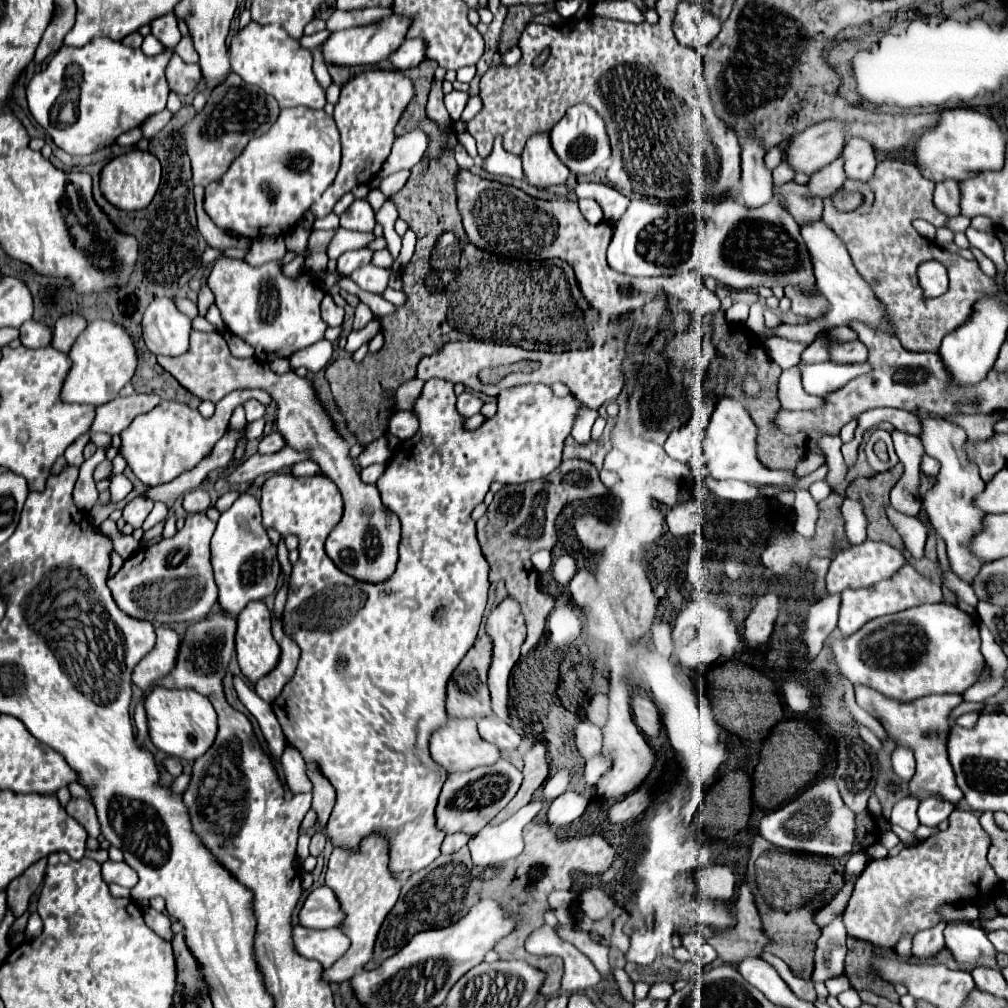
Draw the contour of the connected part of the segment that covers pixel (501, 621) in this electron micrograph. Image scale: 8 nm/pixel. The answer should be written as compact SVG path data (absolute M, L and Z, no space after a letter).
M506 598L502 604L498 604L490 612L490 616L486 620L486 634L490 636L492 646L494 646L492 648L492 664L490 664L490 670L488 670L488 688L490 688L492 710L500 720L510 722L508 720L508 678L510 678L512 666L520 658L520 646L522 646L522 642L526 638L526 626L524 626L520 606L512 598Z

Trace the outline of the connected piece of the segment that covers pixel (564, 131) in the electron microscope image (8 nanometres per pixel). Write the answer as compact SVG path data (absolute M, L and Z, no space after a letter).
M576 104L566 112L566 116L550 130L550 144L556 156L574 174L592 174L606 158L610 158L610 144L608 144L608 136L604 130L604 122L586 104Z

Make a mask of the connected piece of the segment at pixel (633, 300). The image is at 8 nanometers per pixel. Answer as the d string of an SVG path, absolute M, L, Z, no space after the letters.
M470 170L456 172L456 198L464 232L476 248L516 260L560 258L568 262L576 272L576 280L584 298L596 310L612 312L612 320L628 310L640 308L658 290L678 296L686 312L716 314L720 310L718 296L704 286L700 274L696 272L676 274L668 278L638 278L612 270L606 262L606 248L612 238L612 226L606 222L600 222L596 226L588 224L576 202L534 200L514 186L484 180L480 176L474 176Z

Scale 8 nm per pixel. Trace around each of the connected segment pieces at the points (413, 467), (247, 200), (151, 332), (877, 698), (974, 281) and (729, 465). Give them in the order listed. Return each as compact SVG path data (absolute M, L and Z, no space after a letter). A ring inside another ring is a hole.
M432 378L432 380L428 380L424 384L424 388L422 388L422 392L416 398L414 408L412 408L412 412L416 414L418 424L420 424L418 432L412 438L400 442L394 448L394 454L392 454L392 458L390 458L390 462L386 466L386 472L378 480L378 490L382 494L382 500L386 504L386 508L392 510L400 518L400 524L402 524L402 540L400 540L398 546L399 558L396 570L388 580L384 580L380 584L360 582L360 580L344 574L326 556L324 549L326 536L338 524L338 520L343 514L343 500L340 498L340 492L338 492L336 484L330 478L326 478L324 474L322 476L312 476L312 478L298 478L298 476L292 476L290 472L280 472L280 474L270 476L262 486L260 508L262 508L264 528L266 530L274 528L282 536L294 534L294 536L298 536L298 542L300 542L298 544L300 558L292 566L292 574L290 574L290 580L288 580L288 600L286 600L286 606L284 606L284 612L282 612L282 624L284 624L284 632L298 642L302 654L300 654L300 662L298 662L298 668L296 668L292 680L284 686L280 696L272 702L272 710L274 710L274 714L276 714L280 726L282 726L282 732L286 736L286 744L296 748L302 754L302 758L306 760L306 764L316 764L320 774L324 774L324 778L330 780L330 784L336 790L336 806L334 806L330 822L326 826L326 836L330 838L332 846L348 850L348 852L356 852L360 848L360 842L366 838L368 832L380 834L380 836L384 836L388 840L388 848L390 848L390 852L388 852L390 854L390 864L388 866L392 866L392 872L402 872L402 870L416 872L416 870L426 868L432 860L436 860L440 856L440 844L444 840L444 832L440 832L436 828L436 824L434 824L434 808L436 808L440 788L442 788L444 780L448 778L448 774L444 772L444 768L440 768L430 758L428 740L430 740L432 732L438 730L440 726L444 726L444 722L448 720L446 710L444 710L446 682L448 682L454 668L460 664L460 660L464 658L464 654L470 650L470 646L476 640L476 634L478 634L478 628L480 628L480 622L482 622L482 614L484 614L484 608L486 608L486 600L488 600L488 586L490 586L490 582L488 582L490 566L488 566L488 562L486 562L486 558L484 558L484 554L480 550L478 540L476 540L476 526L474 526L474 520L470 518L470 514L484 500L484 496L488 492L488 486L494 480L502 482L502 484L520 484L520 482L544 478L546 474L556 470L560 466L564 438L570 434L572 420L574 420L578 408L582 406L572 396L566 396L566 398L556 396L552 392L552 388L544 386L544 384L524 384L524 386L514 386L514 388L502 390L497 396L497 401L498 412L496 412L496 416L486 420L486 426L480 426L476 430L468 430L468 428L462 426L464 420L460 418L460 412L456 410L454 384L438 380L438 378Z
M306 106L282 108L274 126L248 142L238 158L232 160L232 166L224 176L216 182L210 182L204 192L204 210L212 218L212 222L224 230L232 230L246 238L260 236L284 236L292 230L302 214L324 194L324 190L332 184L340 166L340 134L332 118L328 118L322 110L312 110Z
M156 298L144 312L142 318L142 338L152 354L164 356L180 356L188 350L188 334L190 334L190 318L176 310L170 298Z
M854 684L854 694L858 706L862 706L866 712L870 712L884 728L886 732L902 746L910 746L916 754L916 774L910 780L910 796L916 796L918 800L924 800L926 796L940 796L946 802L958 804L964 796L956 786L952 766L946 756L946 738L950 730L948 714L952 708L956 708L962 702L960 694L938 694L938 696L924 696L914 702L898 702L882 696L880 692Z
M886 158L878 162L874 178L870 182L862 184L846 180L844 190L862 192L864 204L854 212L838 212L832 206L830 198L826 198L822 220L844 242L856 270L886 304L888 314L894 322L894 334L902 346L912 352L938 352L942 338L972 316L974 302L978 302L978 298L998 296L1000 290L996 280L986 276L978 268L976 260L964 260L960 254L940 250L936 244L914 230L914 218L928 218L928 222L933 222L935 227L946 227L948 220L948 216L938 212L932 204L934 184L916 172L914 164L894 162L892 158ZM924 260L938 260L946 266L950 278L950 288L946 294L924 300L922 290L916 282L916 268Z
M722 398L712 414L712 420L706 428L706 438L704 438L704 458L706 458L706 466L712 478L718 480L758 480L765 484L785 484L795 483L797 476L793 471L784 469L766 470L758 460L756 460L756 452L754 452L754 444L756 444L756 426L750 418L750 414L746 412L746 408L732 398ZM784 472L792 472L794 478L786 480Z

